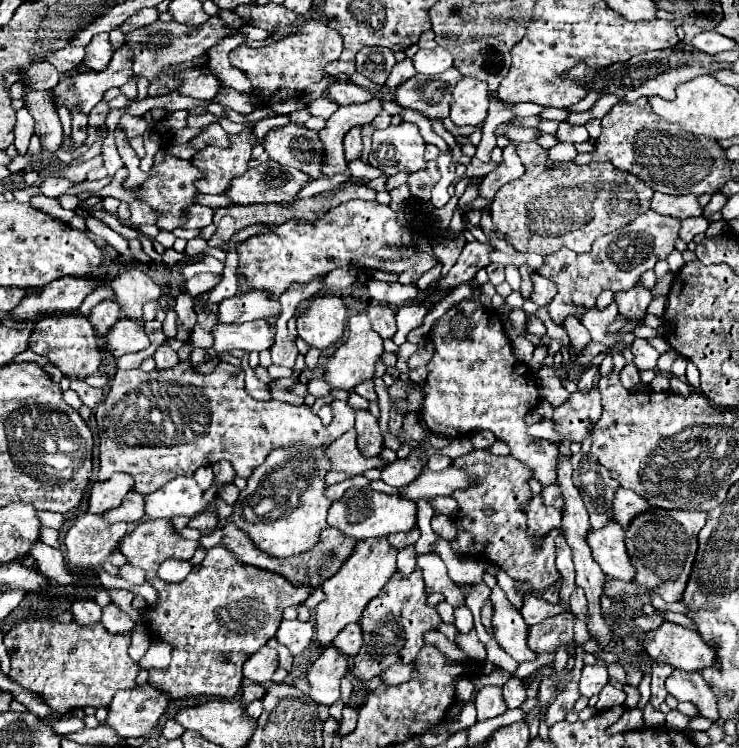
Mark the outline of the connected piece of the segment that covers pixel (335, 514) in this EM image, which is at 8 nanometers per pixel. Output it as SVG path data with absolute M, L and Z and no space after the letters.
M371 488L347 490L343 498L335 500L329 508L327 516L329 526L339 528L347 536L353 538L379 538L395 532L409 532L417 526L417 502L403 496L389 496L383 492L375 492Z

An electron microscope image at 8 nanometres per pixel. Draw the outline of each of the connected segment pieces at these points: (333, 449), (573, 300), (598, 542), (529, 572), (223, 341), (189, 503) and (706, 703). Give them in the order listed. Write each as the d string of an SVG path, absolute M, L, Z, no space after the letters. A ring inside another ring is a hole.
M351 428L349 432L345 432L345 436L337 438L333 444L329 444L325 448L329 452L329 460L333 464L333 470L325 476L327 484L337 484L343 482L345 478L353 478L357 474L363 474L367 470L373 468L385 468L389 462L383 458L365 458L361 456L359 448L357 448L357 434Z
M649 210L637 216L631 224L617 232L599 236L589 254L575 254L569 248L561 248L551 256L545 256L545 264L535 270L535 274L545 276L557 284L557 294L549 304L549 316L557 326L563 326L567 316L581 320L581 308L595 308L597 296L605 290L625 292L635 286L639 276L655 266L655 262L665 260L677 240L681 220L671 220L669 216L657 216Z
M617 522L609 524L609 528L601 528L601 532L591 530L587 540L595 562L607 576L623 582L633 580L635 568L631 568L631 560L625 550L625 530Z
M475 450L459 460L453 460L455 468L463 468L467 472L477 472L477 486L471 486L467 490L459 490L453 494L453 498L459 502L459 516L457 516L457 540L451 542L451 548L459 556L483 556L489 552L489 560L495 562L501 570L505 570L515 580L525 580L529 586L537 588L537 592L547 590L555 582L561 580L561 574L555 568L555 538L559 534L553 532L553 536L545 536L541 540L541 548L533 548L527 538L527 514L525 504L531 500L533 492L529 488L529 480L533 476L531 468L513 456L493 456L487 450ZM493 508L493 516L485 516L483 510Z
M253 320L243 324L219 324L213 330L215 336L215 350L229 352L229 350L247 350L247 352L261 352L269 350L275 342L275 334L271 332L271 324L267 320Z
M177 476L161 490L145 496L145 514L149 518L195 518L207 508L203 492L195 478Z
M675 672L667 682L669 694L673 694L679 702L691 702L699 708L699 714L709 718L711 722L719 720L717 696L703 676L691 672Z

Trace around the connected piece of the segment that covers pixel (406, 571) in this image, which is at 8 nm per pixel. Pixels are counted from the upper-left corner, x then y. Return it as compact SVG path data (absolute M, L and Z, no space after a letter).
M413 546L403 548L403 550L397 554L397 568L399 568L399 572L403 574L403 578L407 578L411 572L415 572L417 562L415 562L415 548L413 548Z

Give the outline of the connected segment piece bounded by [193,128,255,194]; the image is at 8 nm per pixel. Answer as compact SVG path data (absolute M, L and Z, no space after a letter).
M253 128L243 130L237 136L231 136L229 148L219 146L205 146L193 162L201 172L205 172L205 178L197 182L197 190L201 194L223 194L229 190L231 180L237 176L243 176L247 172L247 164L251 160L251 148L255 134Z

